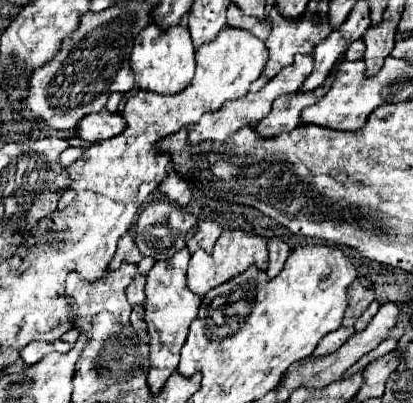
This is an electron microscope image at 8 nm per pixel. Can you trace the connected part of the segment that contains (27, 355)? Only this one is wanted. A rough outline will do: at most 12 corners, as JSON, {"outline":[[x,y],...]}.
{"outline":[[34,340],[20,352],[24,364],[32,366],[50,352],[68,352],[64,340]]}

